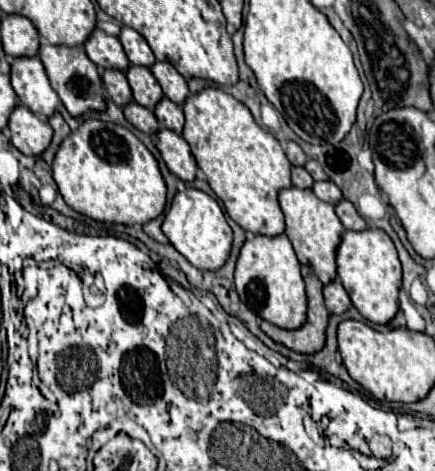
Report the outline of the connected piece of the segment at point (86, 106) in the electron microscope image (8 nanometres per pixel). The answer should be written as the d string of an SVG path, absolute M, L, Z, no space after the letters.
M44 43L38 53L48 79L58 93L60 101L64 103L66 111L72 117L80 117L86 111L106 111L106 89L102 83L102 77L98 73L98 67L88 59L86 51L80 47L64 47L64 45L48 45Z

